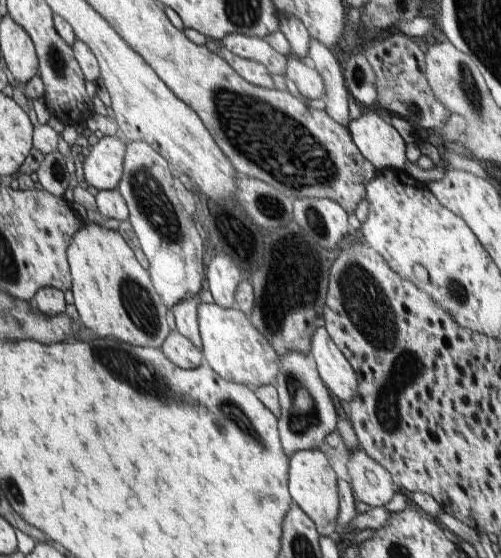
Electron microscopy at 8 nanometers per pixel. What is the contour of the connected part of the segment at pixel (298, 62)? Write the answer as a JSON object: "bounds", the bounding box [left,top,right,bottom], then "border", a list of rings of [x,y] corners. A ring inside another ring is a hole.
{"bounds":[285,58,324,99],"border":[[[288,58],[285,76],[295,84],[299,93],[307,99],[324,99],[323,80],[308,61],[299,58]]]}

